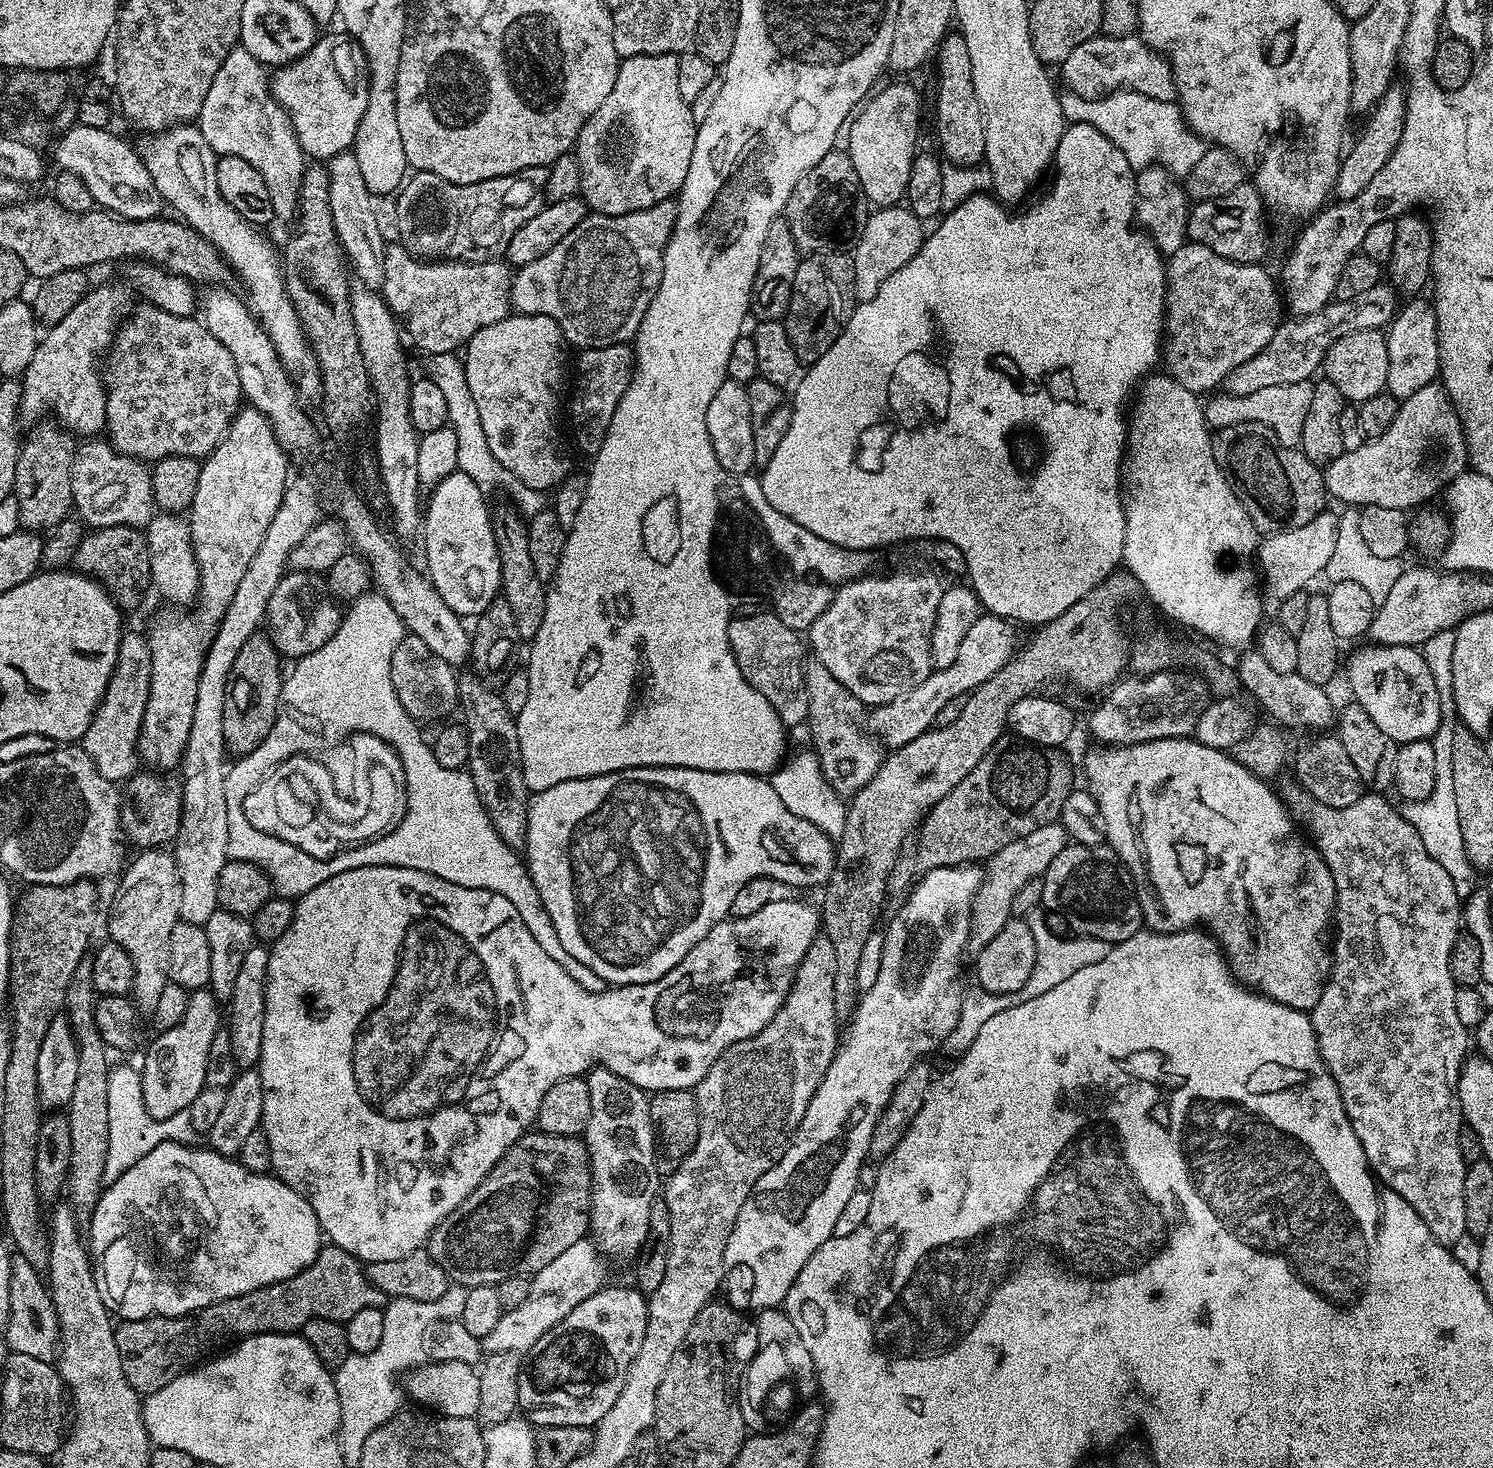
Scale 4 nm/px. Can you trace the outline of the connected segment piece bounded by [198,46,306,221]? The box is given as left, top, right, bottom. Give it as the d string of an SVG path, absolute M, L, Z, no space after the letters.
M232 48L230 54L226 54L226 62L218 66L218 74L206 93L206 102L202 102L198 127L217 157L246 158L246 162L262 174L262 182L266 182L266 190L270 190L270 202L277 221L291 221L295 217L306 157L288 115L272 96L265 65L259 64L245 48Z

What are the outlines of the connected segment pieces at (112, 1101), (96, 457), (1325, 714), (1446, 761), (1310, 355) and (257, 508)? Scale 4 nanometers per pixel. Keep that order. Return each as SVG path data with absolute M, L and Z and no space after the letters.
M113 1067L108 1076L107 1105L109 1107L109 1150L106 1153L105 1170L102 1173L105 1185L113 1184L138 1158L146 1158L154 1146L172 1140L175 1144L195 1145L198 1134L194 1130L194 1122L190 1122L190 1114L179 1112L170 1118L155 1120L146 1110L146 1102L142 1098L142 1082L140 1072L132 1068Z
M88 438L77 447L74 466L70 470L70 490L75 515L92 530L106 526L130 526L144 530L157 511L149 465L143 460L135 460L133 456L122 454L104 438Z
M1255 650L1243 653L1240 664L1235 665L1236 676L1240 680L1240 688L1248 691L1270 715L1277 725L1285 729L1291 728L1320 728L1316 730L1328 730L1334 724L1334 708L1332 712L1332 700L1327 696L1325 689L1314 682L1306 682L1297 672L1281 674L1275 672L1271 666L1262 662L1262 654Z
M1441 727L1430 738L1434 746L1434 766L1436 767L1436 781L1430 795L1425 800L1413 800L1399 805L1398 811L1406 822L1418 834L1422 846L1428 851L1432 861L1452 879L1452 885L1457 896L1467 898L1472 895L1472 875L1474 869L1468 863L1464 843L1462 842L1462 830L1458 826L1458 806L1454 803L1454 770L1450 766L1450 746L1447 741L1453 739L1453 727Z
M1381 282L1353 300L1333 299L1314 314L1285 319L1276 329L1274 338L1270 338L1270 342L1250 358L1250 362L1242 362L1242 366L1230 370L1222 385L1223 391L1230 396L1241 396L1254 394L1254 390L1262 390L1265 386L1286 386L1290 382L1312 380L1321 371L1324 355L1338 338L1358 330L1375 332L1387 329L1397 311L1397 289L1391 283Z
M251 406L241 407L235 418L232 420L232 427L228 433L222 438L220 445L214 449L212 453L200 465L200 477L198 478L198 491L194 493L194 502L190 509L190 527L192 530L192 545L194 546L194 554L198 562L198 570L200 571L200 590L196 604L196 620L191 620L190 617L184 616L179 620L176 616L164 616L152 629L147 629L146 635L148 645L152 651L152 685L150 686L150 694L146 702L146 714L142 718L142 730L140 731L140 741L136 747L139 759L148 763L147 767L152 770L172 770L179 765L180 759L184 756L186 750L186 742L190 738L190 722L194 718L194 698L198 694L198 678L200 671L204 665L204 655L208 652L210 642L216 633L216 627L220 625L220 619L226 614L226 606L230 606L230 601L234 598L234 590L238 590L238 582L242 582L242 574L246 574L250 562L254 559L254 554L258 551L258 546L262 546L262 538L266 538L266 530L270 530L270 521L274 518L274 514L278 514L278 506L284 497L284 491L288 489L288 481L290 479L290 471L288 472L289 453L285 452L284 448L278 442L278 438L272 429L272 423L266 418L266 414L262 414L257 408Z

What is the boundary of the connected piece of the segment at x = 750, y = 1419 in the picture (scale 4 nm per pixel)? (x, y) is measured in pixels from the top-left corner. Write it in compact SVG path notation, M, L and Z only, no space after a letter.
M765 1308L763 1312L755 1313L754 1320L756 1320L756 1353L753 1354L752 1361L744 1372L744 1388L742 1384L738 1392L742 1418L745 1425L752 1430L761 1427L759 1424L764 1420L768 1395L780 1383L791 1382L799 1399L804 1402L811 1401L818 1392L810 1350L806 1350L806 1345L798 1335L794 1322L790 1322L787 1312L780 1308Z

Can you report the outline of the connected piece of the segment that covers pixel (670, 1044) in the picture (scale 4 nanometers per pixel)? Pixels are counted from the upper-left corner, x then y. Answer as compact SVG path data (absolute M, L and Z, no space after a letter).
M394 865L364 866L360 869L347 870L346 873L334 874L334 878L326 878L326 882L322 882L322 886L314 886L314 890L310 890L295 901L295 906L294 922L290 922L290 930L286 930L286 934L282 934L282 938L278 938L271 945L268 953L266 1022L262 1022L262 1054L258 1065L258 1071L262 1078L262 1090L264 1091L260 1129L264 1131L267 1140L270 1142L272 1172L280 1179L285 1180L295 1192L302 1194L302 1198L306 1198L306 1202L310 1202L310 1206L315 1210L320 1223L321 1233L331 1243L337 1244L339 1248L346 1250L365 1265L374 1262L391 1262L394 1258L406 1258L414 1252L421 1251L427 1245L428 1235L432 1233L434 1226L438 1226L438 1222L442 1222L442 1218L446 1218L446 1214L453 1212L475 1190L478 1182L482 1182L482 1178L486 1178L486 1174L490 1174L490 1170L506 1155L510 1146L514 1146L514 1142L518 1142L520 1137L535 1125L538 1106L542 1106L542 1098L546 1098L546 1090L550 1090L550 1086L554 1086L556 1080L564 1080L568 1076L584 1076L593 1066L599 1066L614 1070L614 1074L634 1082L634 1086L643 1088L649 1094L662 1090L695 1089L700 1079L710 1070L710 1066L714 1066L716 1059L731 1044L737 1044L746 1038L756 1036L772 1021L774 1014L778 1014L778 1010L784 1005L784 999L788 997L788 991L791 990L792 984L796 980L796 971L800 969L800 963L803 962L805 954L818 938L818 933L822 928L822 916L817 909L815 912L810 905L803 904L800 900L773 898L756 914L736 919L729 918L713 926L710 934L706 934L706 938L702 938L702 942L698 942L698 946L694 946L690 950L690 954L686 954L686 958L682 958L682 962L678 962L678 966L674 966L674 970L670 970L662 978L645 984L609 986L605 992L587 992L582 990L582 986L578 986L578 982L574 982L574 978L570 978L570 974L566 974L566 970L562 970L562 966L558 966L558 962L554 962L554 958L550 958L550 954L546 954L546 950L542 950L542 946L538 946L534 934L530 934L530 930L526 930L526 922L522 922L522 914L518 914L518 910L514 906L514 902L510 902L510 898L502 898L502 894L490 890L458 886L454 882L446 882L446 878L426 874L426 870L410 870Z

